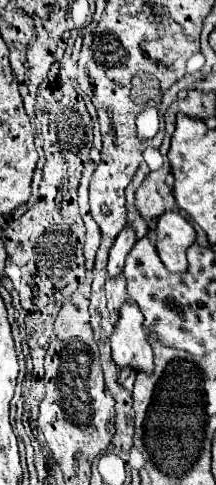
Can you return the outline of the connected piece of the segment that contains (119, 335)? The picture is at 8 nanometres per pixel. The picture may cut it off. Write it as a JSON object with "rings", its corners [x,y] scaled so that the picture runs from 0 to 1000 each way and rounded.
{"rings":[[[583,619],[556,635],[556,660],[509,693],[519,742],[546,755],[602,755],[630,763],[704,767],[704,713],[685,705],[685,680],[667,676],[667,652],[611,619]]]}

